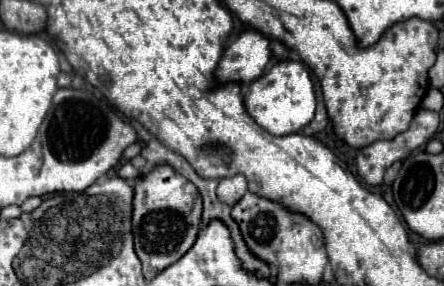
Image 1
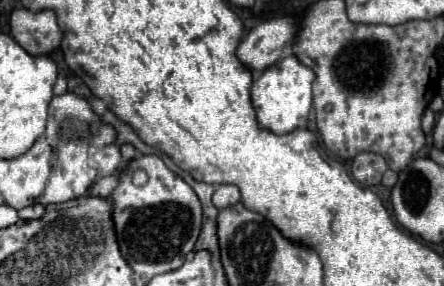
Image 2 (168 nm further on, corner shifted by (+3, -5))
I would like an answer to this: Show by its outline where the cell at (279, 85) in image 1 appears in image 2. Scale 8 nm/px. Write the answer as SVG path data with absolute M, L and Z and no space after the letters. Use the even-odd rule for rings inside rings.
M286 56L280 62L262 70L262 74L252 84L252 104L256 106L260 126L276 132L288 134L306 124L312 108L312 82L316 74L312 68L304 66L296 56Z

